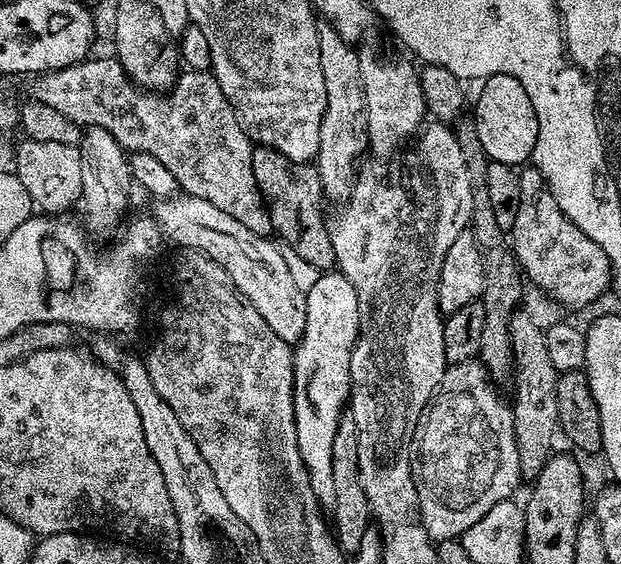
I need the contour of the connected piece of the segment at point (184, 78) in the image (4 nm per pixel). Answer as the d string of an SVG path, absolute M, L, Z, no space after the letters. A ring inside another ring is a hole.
M92 56L83 62L75 62L51 71L46 81L48 81L46 101L52 108L58 108L62 116L77 124L83 123L82 120L85 118L88 124L107 128L116 137L117 144L124 147L125 151L143 151L154 156L154 160L166 164L166 168L170 168L174 180L183 193L208 200L256 235L269 237L273 233L267 203L260 195L260 185L254 180L252 167L254 143L248 137L248 132L240 122L240 117L236 115L230 100L222 92L215 74L203 70L188 70L177 77L175 86L167 91L166 96L161 96L156 92L141 90L122 68L119 58ZM116 106L124 107L116 115L112 115ZM187 158L192 158L192 178L184 178L184 170L180 167L180 162L186 161Z

